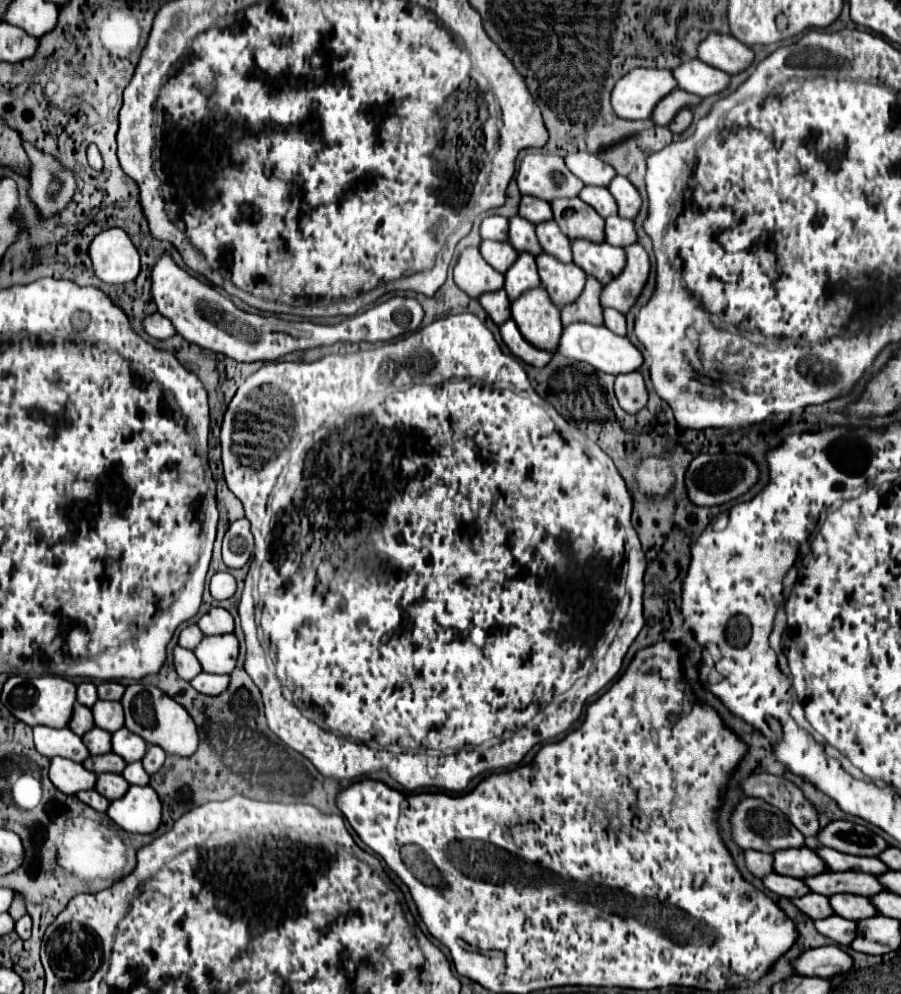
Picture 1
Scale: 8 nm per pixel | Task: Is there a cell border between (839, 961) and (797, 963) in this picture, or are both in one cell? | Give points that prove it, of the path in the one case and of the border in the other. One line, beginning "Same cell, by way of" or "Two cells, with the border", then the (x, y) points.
Same cell, by way of (818, 962)

